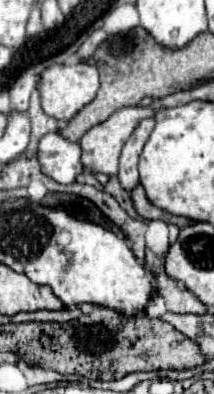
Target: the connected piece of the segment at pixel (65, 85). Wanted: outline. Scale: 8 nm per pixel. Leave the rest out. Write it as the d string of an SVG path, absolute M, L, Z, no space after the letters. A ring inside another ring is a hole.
M78 63L78 65L52 65L42 73L40 81L40 97L42 97L42 109L46 115L68 123L82 107L86 107L98 93L100 81L98 81L98 69L94 65Z

